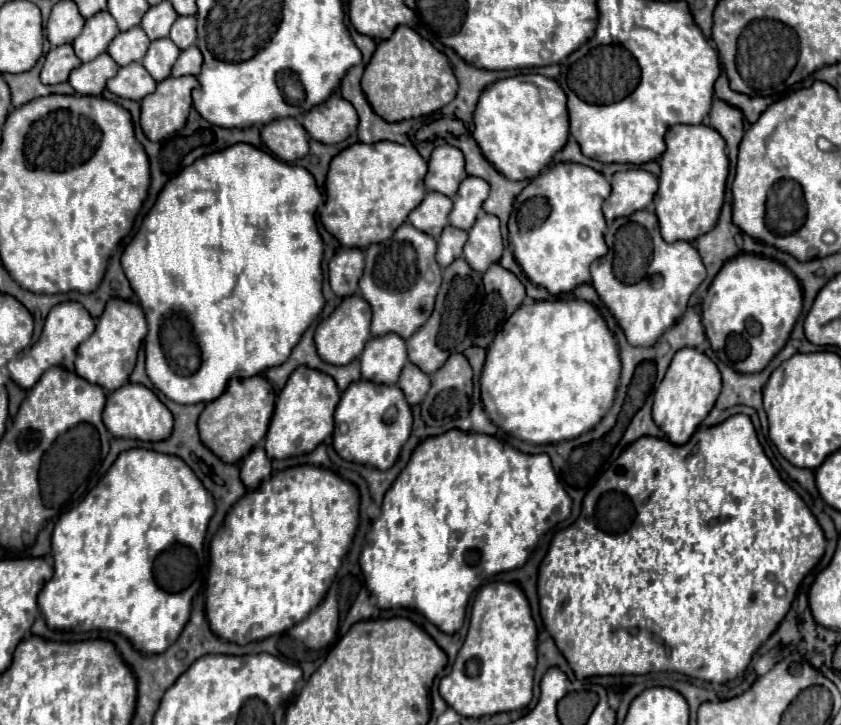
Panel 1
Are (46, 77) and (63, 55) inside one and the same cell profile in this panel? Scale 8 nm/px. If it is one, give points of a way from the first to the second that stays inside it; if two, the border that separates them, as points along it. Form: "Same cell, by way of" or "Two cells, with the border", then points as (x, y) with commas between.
Same cell, by way of (56, 65)

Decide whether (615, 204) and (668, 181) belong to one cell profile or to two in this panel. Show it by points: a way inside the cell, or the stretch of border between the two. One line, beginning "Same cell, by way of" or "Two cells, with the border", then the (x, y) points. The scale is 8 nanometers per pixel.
Two cells, with the border (652, 208), (655, 199), (655, 194), (657, 193), (659, 187), (658, 177)

